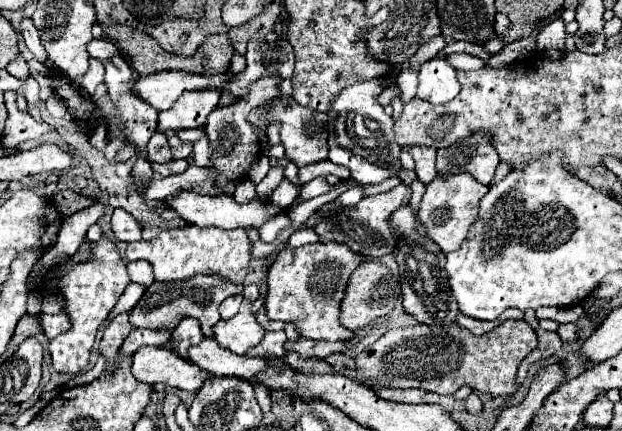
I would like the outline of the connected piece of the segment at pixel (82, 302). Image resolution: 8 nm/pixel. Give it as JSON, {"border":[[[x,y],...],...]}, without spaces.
{"border":[[[100,239],[98,243],[92,245],[94,257],[88,259],[86,263],[70,265],[70,259],[64,257],[58,261],[62,269],[60,277],[60,293],[68,303],[68,317],[72,321],[72,329],[62,333],[60,337],[55,337],[49,342],[48,350],[50,352],[52,365],[58,373],[70,373],[76,375],[88,365],[90,349],[96,339],[96,331],[102,325],[102,321],[108,317],[112,307],[116,305],[118,297],[124,293],[126,285],[130,283],[130,275],[126,271],[126,263],[122,261],[118,249],[108,241]]]}

